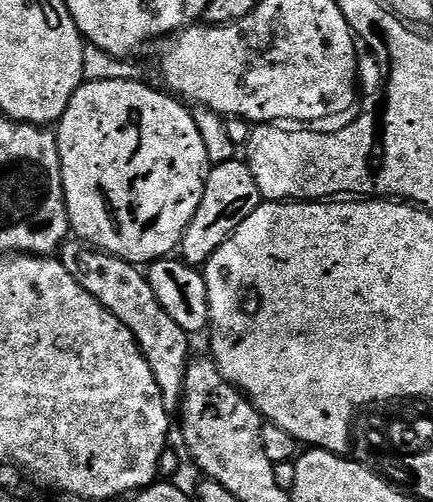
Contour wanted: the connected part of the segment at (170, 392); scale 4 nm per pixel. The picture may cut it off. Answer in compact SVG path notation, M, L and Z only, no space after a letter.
M78 237L64 242L57 258L65 265L69 277L73 277L73 281L77 281L85 293L92 295L102 307L113 313L113 317L117 317L117 321L121 321L121 325L125 325L125 329L129 329L129 333L133 333L149 369L153 369L163 404L167 406L168 412L178 412L183 398L187 365L193 358L192 340L187 331L181 329L181 325L177 325L177 321L173 321L165 309L161 309L161 301L157 301L146 274L136 264L127 263L108 251L100 251L98 247Z

